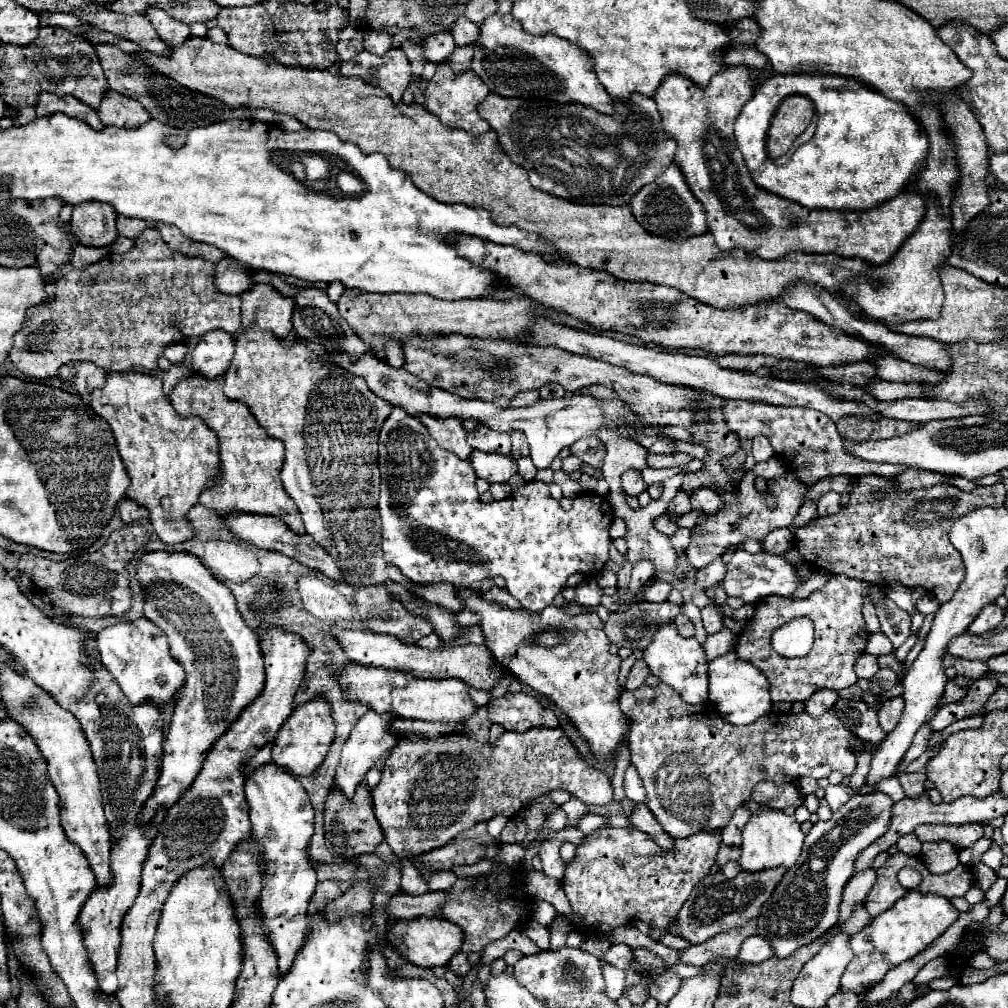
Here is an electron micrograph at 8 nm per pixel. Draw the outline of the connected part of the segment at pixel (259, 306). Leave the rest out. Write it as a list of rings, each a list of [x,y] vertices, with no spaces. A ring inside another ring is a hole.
[[[254,284],[242,294],[242,326],[246,328],[256,322],[258,328],[274,332],[278,338],[284,338],[292,330],[292,310],[294,310],[294,300],[280,296],[268,284]]]

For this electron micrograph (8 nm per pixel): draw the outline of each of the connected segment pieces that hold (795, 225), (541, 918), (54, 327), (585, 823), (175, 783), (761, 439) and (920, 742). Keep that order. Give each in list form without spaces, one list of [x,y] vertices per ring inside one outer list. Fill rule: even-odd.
[[[728,66],[724,72],[712,76],[706,88],[696,88],[684,76],[668,76],[654,96],[662,116],[662,130],[678,144],[674,162],[680,166],[692,194],[702,202],[708,216],[708,230],[716,238],[718,248],[730,250],[738,246],[764,260],[776,260],[788,252],[808,252],[860,258],[876,266],[886,264],[918,228],[928,196],[902,190],[878,208],[838,212],[810,210],[760,190],[734,142],[734,120],[752,96],[748,72],[746,66]]]
[[[538,902],[533,911],[533,919],[544,926],[548,926],[556,916],[557,911],[548,902]]]
[[[146,228],[140,238],[136,238],[136,246],[124,256],[112,254],[84,268],[82,276],[70,276],[68,296],[54,296],[54,300],[30,308],[24,328],[14,336],[14,348],[8,358],[24,376],[36,380],[54,378],[60,366],[78,360],[94,362],[100,368],[110,368],[114,362],[116,372],[134,368],[144,368],[138,372],[150,372],[156,368],[158,356],[172,342],[186,342],[210,330],[234,334],[240,328],[240,296],[222,294],[214,284],[214,270],[216,266],[212,262],[172,252],[162,244],[162,236],[156,228]]]
[[[586,814],[582,820],[580,820],[580,824],[578,824],[578,828],[584,832],[584,834],[590,834],[590,832],[594,832],[594,828],[606,828],[606,826],[610,826],[608,824],[608,820],[604,818],[604,816],[598,816],[598,814]]]
[[[146,552],[138,562],[138,580],[144,588],[146,618],[162,628],[162,632],[168,636],[172,656],[176,656],[176,660],[184,664],[186,670],[186,684],[176,696],[172,724],[164,742],[160,778],[152,796],[140,812],[140,824],[148,826],[160,810],[172,808],[180,800],[184,790],[192,786],[192,780],[196,780],[196,776],[200,774],[200,764],[204,762],[204,756],[208,754],[212,744],[230,728],[230,724],[240,716],[242,708],[246,708],[248,704],[252,704],[252,700],[260,696],[266,676],[258,636],[242,620],[236,608],[234,594],[228,590],[226,584],[212,578],[212,572],[208,572],[208,568],[204,568],[194,554]]]
[[[756,436],[752,440],[752,456],[756,462],[764,462],[764,460],[770,460],[774,456],[774,450],[772,450],[770,440],[766,436]]]
[[[924,724],[924,728],[920,728],[912,740],[912,748],[908,748],[908,756],[904,756],[904,764],[900,764],[900,774],[906,772],[906,766],[910,762],[914,762],[924,750],[926,750],[926,744],[928,744],[928,738],[932,736],[932,730],[928,728],[928,724]]]

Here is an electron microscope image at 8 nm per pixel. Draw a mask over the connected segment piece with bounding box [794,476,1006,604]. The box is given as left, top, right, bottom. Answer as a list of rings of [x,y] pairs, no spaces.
[[[862,476],[856,490],[850,494],[850,504],[834,516],[816,518],[808,526],[798,528],[794,546],[806,562],[830,574],[846,574],[848,578],[864,580],[878,588],[900,582],[908,588],[922,586],[930,590],[940,604],[948,602],[960,580],[964,580],[962,556],[952,548],[948,532],[960,516],[982,508],[1002,506],[1006,488],[1002,482],[964,492],[956,486],[938,484],[914,492],[892,492],[888,498],[876,498],[876,490],[884,488],[888,478]]]

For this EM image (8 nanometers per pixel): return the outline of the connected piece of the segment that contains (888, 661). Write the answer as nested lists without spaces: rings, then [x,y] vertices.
[[[894,654],[878,656],[878,664],[880,664],[882,668],[890,668],[890,670],[894,670],[894,672],[898,674],[898,678],[904,678],[904,676],[906,676],[906,668],[904,668],[904,672],[900,672],[900,670],[902,670],[902,662],[900,662]]]

